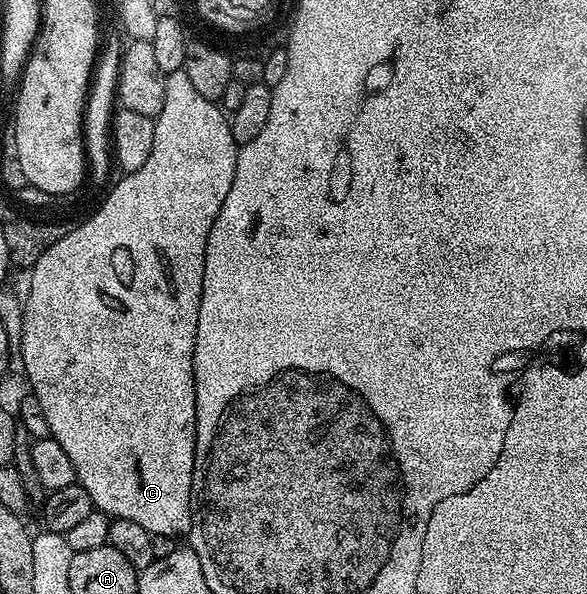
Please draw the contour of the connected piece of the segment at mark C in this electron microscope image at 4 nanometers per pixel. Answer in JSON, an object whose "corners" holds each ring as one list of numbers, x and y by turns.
{"corners":[[183,69,167,72,164,81,162,113,155,118,154,149,142,169,127,172,112,187,112,192,104,199,104,204,85,223,76,223,72,231,55,241,30,268,28,296,23,296,24,320,22,321,22,345,19,355,24,362,23,378,28,378,31,394,36,396,38,405,46,417,46,425,51,439,58,441,70,457,70,465,76,470,76,482,90,493,92,506,112,519,138,521,142,529,151,535,187,536,192,530,192,474,196,460,196,382,194,381,194,345,198,333,198,309,202,297,204,262,210,237,210,225,234,185,236,172,236,152,238,144,232,136,229,116,213,100,202,97,198,89,186,77]]}

